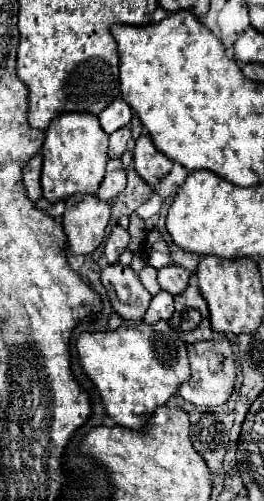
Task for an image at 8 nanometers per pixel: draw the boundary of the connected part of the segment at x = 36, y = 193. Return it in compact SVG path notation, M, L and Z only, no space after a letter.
M37 153L23 169L23 183L25 183L25 189L27 189L27 195L31 201L37 201L41 197L41 163L43 163L43 157L41 153Z

